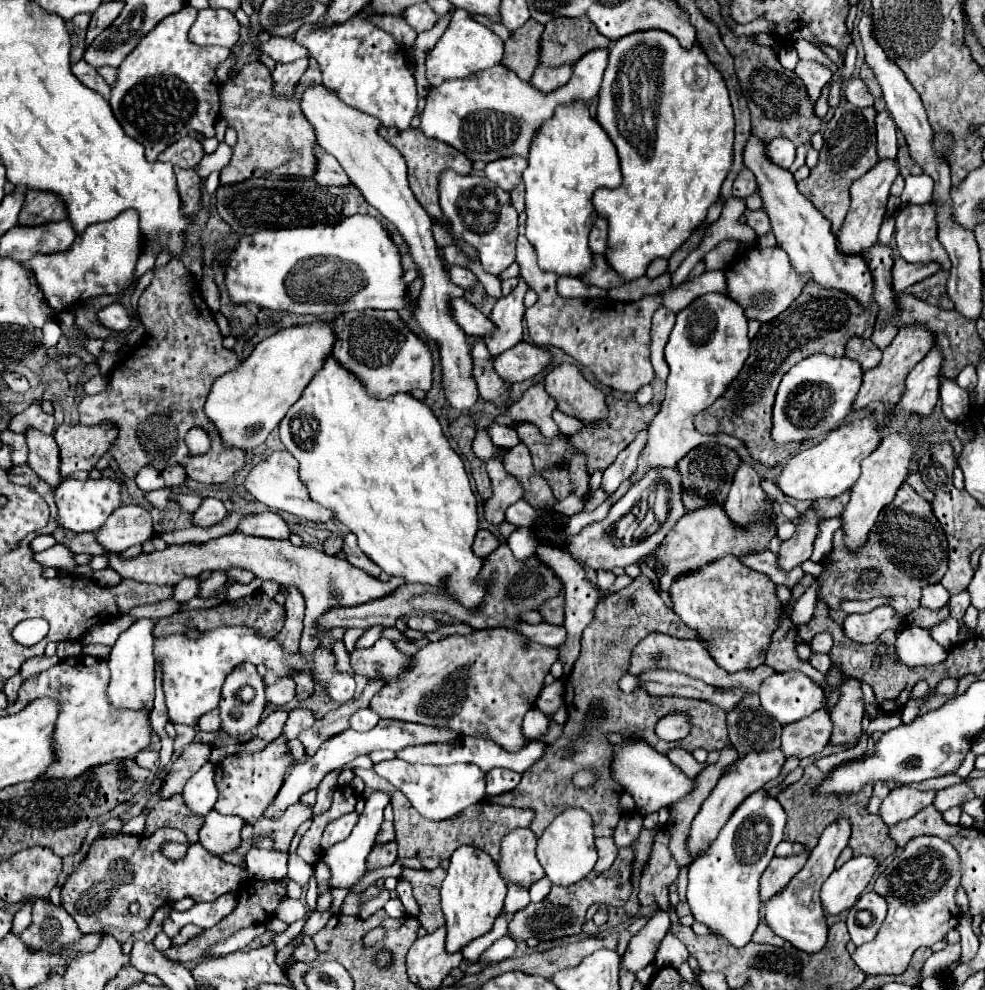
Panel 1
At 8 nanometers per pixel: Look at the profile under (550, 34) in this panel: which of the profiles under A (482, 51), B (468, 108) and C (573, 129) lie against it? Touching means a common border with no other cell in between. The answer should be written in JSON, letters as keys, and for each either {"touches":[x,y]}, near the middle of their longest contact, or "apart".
{"A":"apart","B":{"touches":[591,51]},"C":"apart"}

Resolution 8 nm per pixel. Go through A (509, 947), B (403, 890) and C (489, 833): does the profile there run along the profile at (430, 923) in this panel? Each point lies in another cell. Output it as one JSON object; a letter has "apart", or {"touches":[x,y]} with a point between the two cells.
{"A":"apart","B":{"touches":[412,894]},"C":{"touches":[432,869]}}

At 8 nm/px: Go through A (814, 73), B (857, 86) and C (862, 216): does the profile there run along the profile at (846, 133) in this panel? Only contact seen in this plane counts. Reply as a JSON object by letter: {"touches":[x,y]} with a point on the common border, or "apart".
{"A":"apart","B":{"touches":[858,107]},"C":{"touches":[849,193]}}

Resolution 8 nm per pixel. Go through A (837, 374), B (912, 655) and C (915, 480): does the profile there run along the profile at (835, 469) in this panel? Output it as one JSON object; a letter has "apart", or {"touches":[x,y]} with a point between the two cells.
{"A":{"touches":[825,437]},"B":"apart","C":"apart"}

